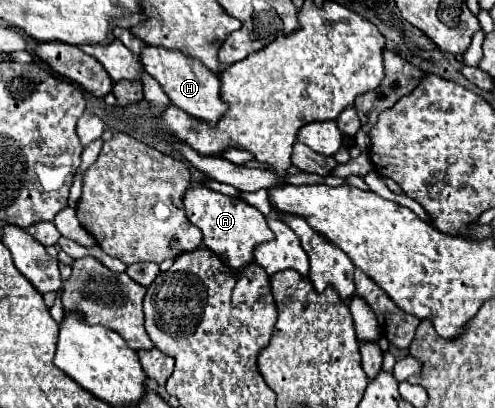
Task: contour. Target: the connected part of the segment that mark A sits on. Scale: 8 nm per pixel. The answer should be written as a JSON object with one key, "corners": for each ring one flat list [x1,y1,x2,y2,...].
{"corners":[[197,186,187,190,183,202,187,218,203,232,203,244,209,250,213,250,219,256,219,260,223,260,223,264,227,264,229,268,243,270,245,264,253,262,255,246,273,240,273,232,269,230,265,216,257,208,243,202,241,198,229,198,205,186]]}

